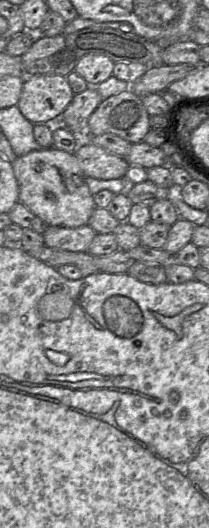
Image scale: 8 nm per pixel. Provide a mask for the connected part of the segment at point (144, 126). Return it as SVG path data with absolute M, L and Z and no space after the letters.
M128 89L103 99L89 117L87 133L90 136L115 134L131 144L143 141L150 129L150 116L142 97Z

